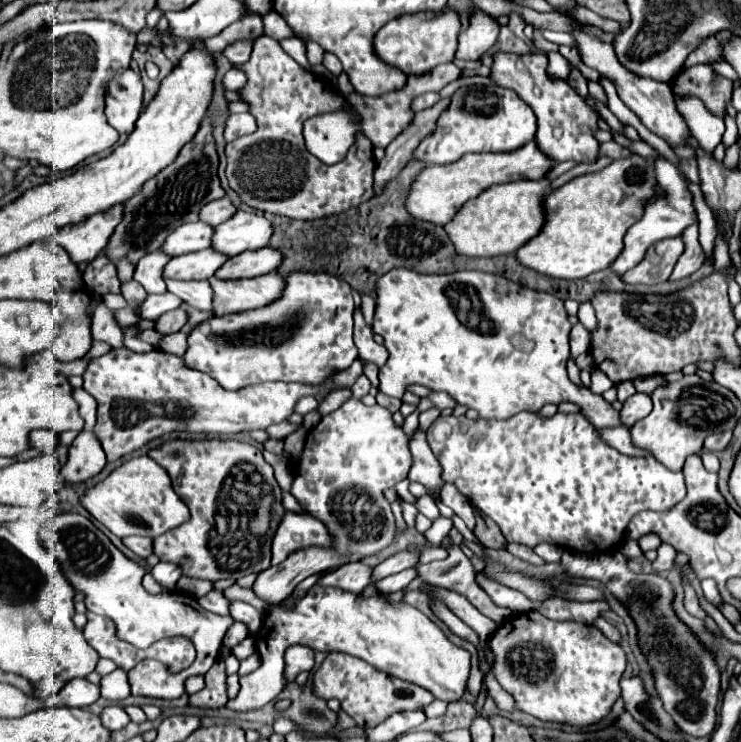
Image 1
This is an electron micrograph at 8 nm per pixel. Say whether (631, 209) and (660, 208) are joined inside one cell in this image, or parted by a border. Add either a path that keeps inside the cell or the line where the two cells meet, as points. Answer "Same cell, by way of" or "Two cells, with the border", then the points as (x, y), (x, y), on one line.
Two cells, with the border (609, 269), (623, 250), (623, 239), (629, 227), (641, 219), (648, 202), (654, 200), (654, 198)

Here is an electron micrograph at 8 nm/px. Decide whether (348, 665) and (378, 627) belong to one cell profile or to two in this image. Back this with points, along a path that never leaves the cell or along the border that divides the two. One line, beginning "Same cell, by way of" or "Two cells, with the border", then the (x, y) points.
Two cells, with the border (327, 652), (343, 652), (344, 654), (360, 657), (368, 661), (379, 671), (384, 671), (391, 677), (406, 681)

